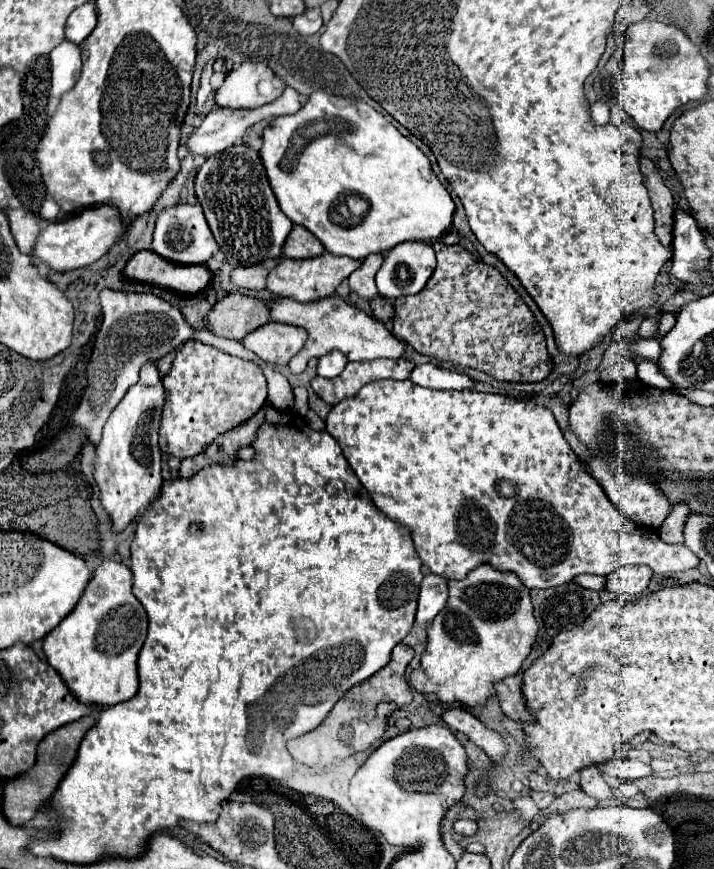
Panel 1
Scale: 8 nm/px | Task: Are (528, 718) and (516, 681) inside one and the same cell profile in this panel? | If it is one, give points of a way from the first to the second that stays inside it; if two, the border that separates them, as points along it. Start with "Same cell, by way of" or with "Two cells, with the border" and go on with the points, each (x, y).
Same cell, by way of (521, 713)

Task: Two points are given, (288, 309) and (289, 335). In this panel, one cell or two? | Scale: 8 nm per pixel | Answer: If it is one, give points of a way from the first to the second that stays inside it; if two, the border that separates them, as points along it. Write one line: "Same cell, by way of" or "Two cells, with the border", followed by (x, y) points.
Two cells, with the border (270, 321), (300, 326), (308, 332), (308, 338), (303, 349), (294, 358), (291, 358), (288, 365)

